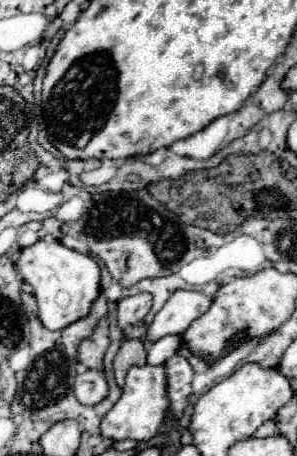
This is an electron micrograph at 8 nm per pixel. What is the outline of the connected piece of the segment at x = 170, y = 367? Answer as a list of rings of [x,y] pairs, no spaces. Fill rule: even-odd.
[[[175,355],[165,361],[165,369],[169,375],[169,399],[171,399],[171,415],[181,415],[187,407],[187,399],[191,395],[193,383],[193,369],[183,355]]]

